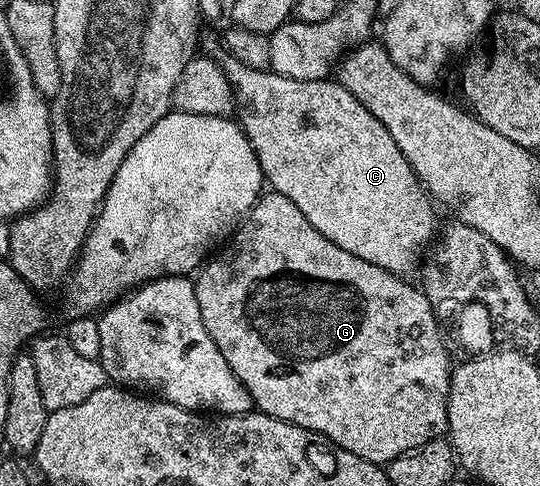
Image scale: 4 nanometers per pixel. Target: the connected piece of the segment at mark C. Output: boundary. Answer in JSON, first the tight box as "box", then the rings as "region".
{"box":[221,53,435,276],"region":[[[224,53],[222,57],[221,65],[231,85],[231,95],[235,98],[237,121],[242,126],[249,144],[255,150],[266,185],[274,193],[293,200],[293,204],[297,204],[297,208],[301,208],[301,216],[305,216],[305,220],[309,220],[309,224],[313,224],[313,228],[317,228],[317,232],[321,232],[321,236],[325,236],[329,240],[333,240],[333,244],[345,248],[345,252],[353,252],[353,256],[361,256],[361,260],[369,260],[369,264],[377,264],[388,270],[390,274],[407,276],[411,265],[415,262],[415,257],[419,254],[419,249],[430,240],[431,233],[435,230],[435,216],[431,212],[433,202],[427,191],[423,189],[419,177],[415,175],[413,168],[405,160],[401,148],[397,148],[397,144],[393,144],[393,136],[389,136],[385,124],[381,124],[381,120],[377,120],[377,116],[373,116],[373,112],[369,112],[369,108],[365,108],[365,104],[361,104],[361,100],[357,100],[357,96],[353,96],[353,92],[349,92],[340,82],[332,80],[330,77],[317,80],[297,80],[289,76],[281,76],[270,68],[266,70],[249,68],[229,53]]]}

